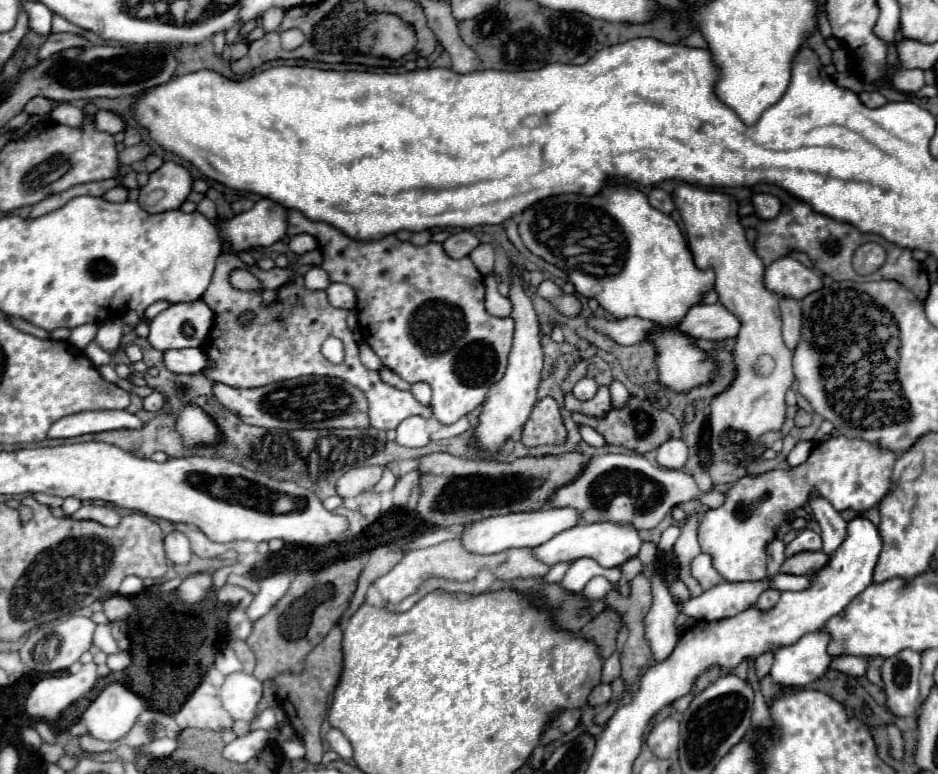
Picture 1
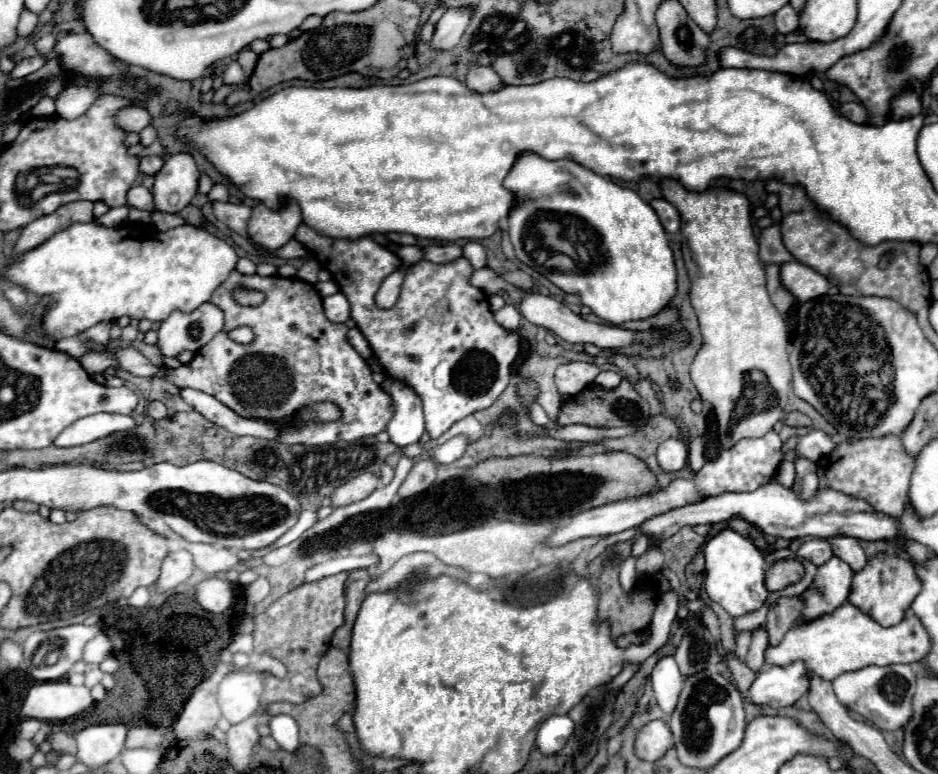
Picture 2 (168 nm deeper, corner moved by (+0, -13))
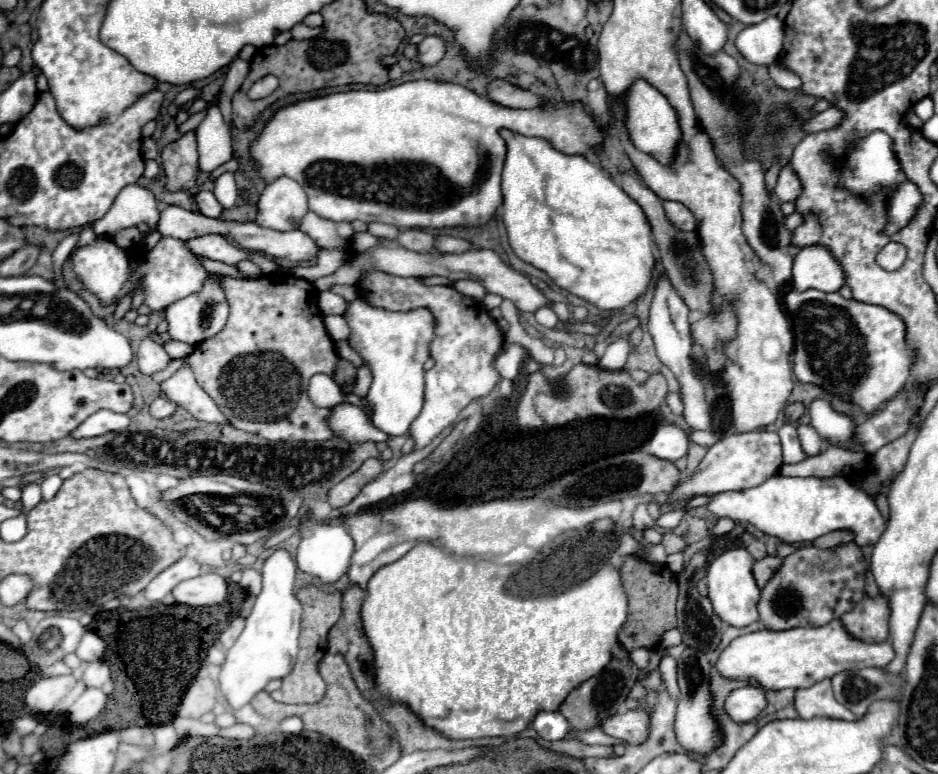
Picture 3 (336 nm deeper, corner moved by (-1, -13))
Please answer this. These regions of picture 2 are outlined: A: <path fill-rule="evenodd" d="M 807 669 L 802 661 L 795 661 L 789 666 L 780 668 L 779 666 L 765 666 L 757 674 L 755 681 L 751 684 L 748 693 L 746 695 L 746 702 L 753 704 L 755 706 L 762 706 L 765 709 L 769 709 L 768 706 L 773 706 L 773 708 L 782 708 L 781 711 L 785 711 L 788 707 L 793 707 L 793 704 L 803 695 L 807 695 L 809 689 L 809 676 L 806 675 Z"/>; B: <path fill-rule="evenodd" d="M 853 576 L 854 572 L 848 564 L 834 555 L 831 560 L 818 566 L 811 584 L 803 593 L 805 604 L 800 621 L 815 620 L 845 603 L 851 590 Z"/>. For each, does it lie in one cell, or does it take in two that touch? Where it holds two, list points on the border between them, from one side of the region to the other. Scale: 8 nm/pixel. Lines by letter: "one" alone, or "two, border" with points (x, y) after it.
A: one
B: one

